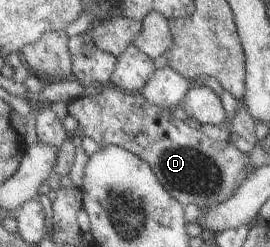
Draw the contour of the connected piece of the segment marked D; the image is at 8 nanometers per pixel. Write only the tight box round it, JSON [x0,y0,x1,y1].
[67,86,254,208]

